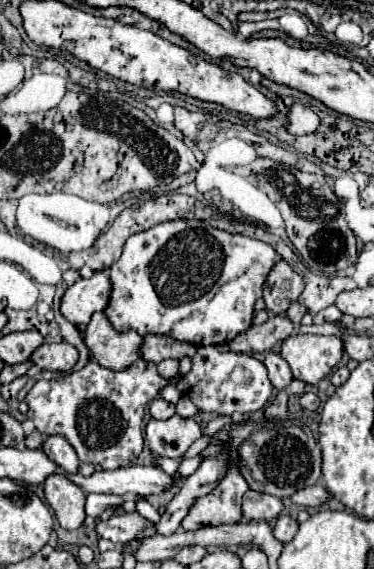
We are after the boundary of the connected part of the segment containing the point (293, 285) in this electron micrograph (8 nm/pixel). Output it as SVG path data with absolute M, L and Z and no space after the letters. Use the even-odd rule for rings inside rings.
M280 260L268 274L264 284L264 302L272 314L284 314L290 302L298 300L304 290L304 280L292 270L292 266Z

